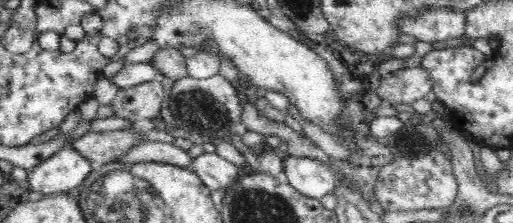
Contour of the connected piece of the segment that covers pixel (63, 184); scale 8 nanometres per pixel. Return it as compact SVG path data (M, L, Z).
M64 147L28 170L25 183L29 191L44 196L66 193L88 177L95 166L73 147Z

